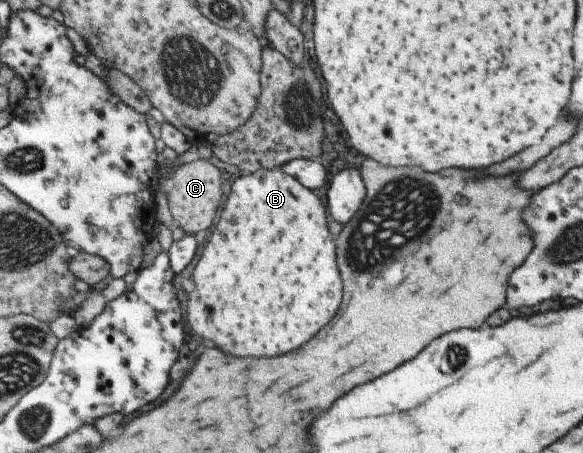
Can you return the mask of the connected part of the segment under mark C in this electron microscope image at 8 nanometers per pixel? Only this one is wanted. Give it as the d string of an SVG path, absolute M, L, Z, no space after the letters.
M197 159L179 165L170 176L166 190L168 210L177 226L187 235L205 232L215 218L221 198L221 174L207 159Z

